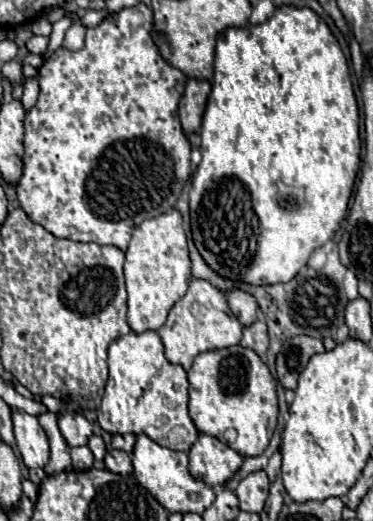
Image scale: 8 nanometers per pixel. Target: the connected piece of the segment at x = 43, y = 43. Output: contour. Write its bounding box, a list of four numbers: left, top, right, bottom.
[26,36,48,54]

